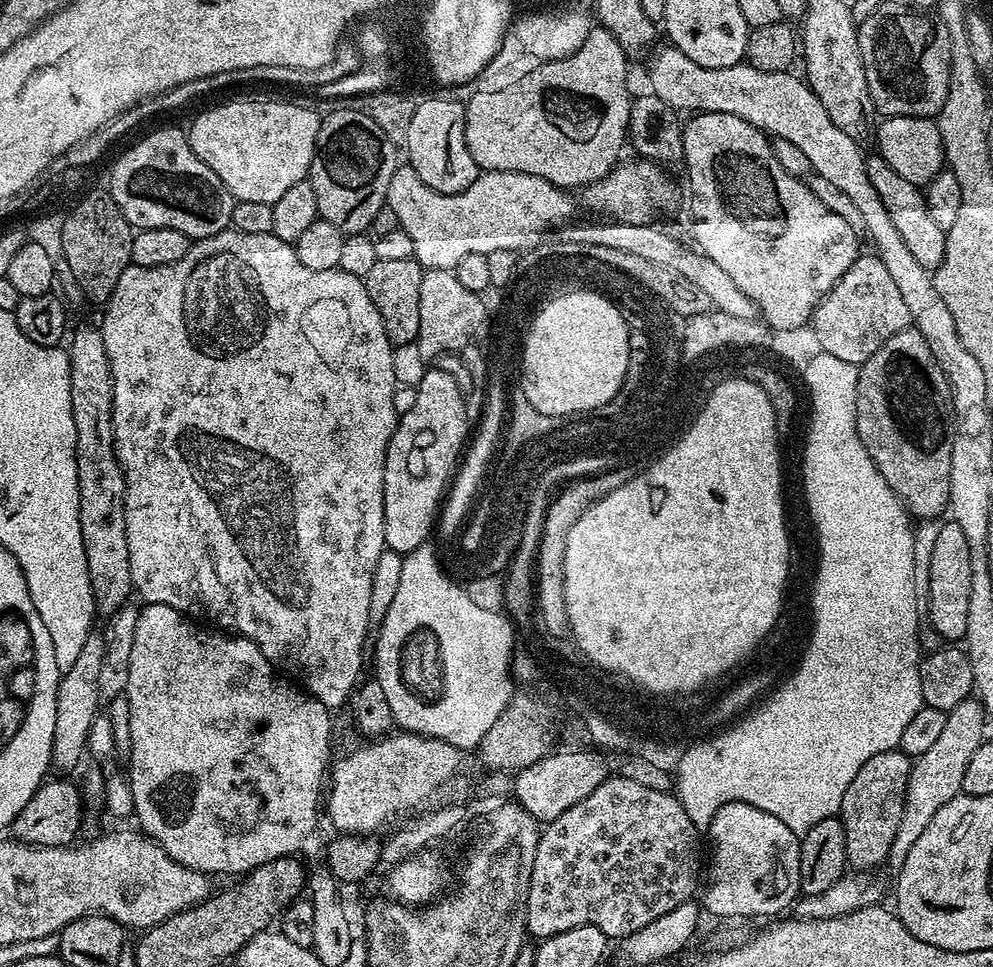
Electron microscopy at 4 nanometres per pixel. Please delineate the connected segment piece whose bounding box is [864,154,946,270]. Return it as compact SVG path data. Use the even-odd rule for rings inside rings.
M878 154L869 155L864 165L874 190L878 192L878 198L882 200L882 206L886 206L886 214L890 214L890 222L894 222L898 234L902 234L902 242L906 242L910 254L918 258L923 268L935 270L946 254L946 233L942 226L938 226L938 222L934 222L934 218L930 218L930 210L924 201L925 193L917 185L902 178Z

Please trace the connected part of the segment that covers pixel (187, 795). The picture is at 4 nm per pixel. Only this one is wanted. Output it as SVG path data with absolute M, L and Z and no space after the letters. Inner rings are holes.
M144 604L139 609L137 626L134 629L134 644L131 647L129 662L129 682L126 691L126 697L129 704L129 730L130 744L129 752L126 755L128 761L128 770L126 777L130 790L133 792L133 810L134 820L137 820L139 827L145 836L151 840L156 840L162 846L162 850L166 850L166 854L170 854L170 858L177 860L182 866L193 868L205 874L213 874L212 872L240 872L236 874L247 874L252 872L258 866L262 866L271 860L277 860L280 856L296 856L309 858L308 856L321 855L322 844L320 848L320 832L316 829L316 810L321 809L320 787L325 787L326 773L330 768L330 760L328 762L328 747L332 744L332 720L330 717L330 709L328 709L321 700L315 700L313 696L301 690L299 687L293 686L287 679L282 678L281 673L272 667L272 664L264 655L262 650L258 650L258 646L254 642L250 642L245 636L239 634L225 634L220 630L211 630L207 632L204 628L199 628L199 623L193 622L184 613L174 610L170 606L162 606L161 604Z

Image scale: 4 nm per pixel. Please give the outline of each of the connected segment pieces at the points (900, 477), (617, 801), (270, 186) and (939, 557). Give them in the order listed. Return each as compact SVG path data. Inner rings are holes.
M909 326L894 334L865 364L859 365L858 394L856 395L856 429L862 446L870 454L874 466L886 478L890 490L913 517L936 518L948 507L950 494L950 393L948 379L938 366L926 338Z
M618 774L602 781L594 794L586 794L586 798L582 798L582 802L574 802L574 806L570 806L566 814L558 814L558 818L543 825L538 854L534 858L534 870L530 874L527 935L536 936L535 939L541 941L559 932L574 930L574 926L598 926L598 930L602 930L602 934L609 938L623 938L642 930L642 926L650 926L650 922L662 918L662 914L670 914L670 910L682 906L682 902L697 895L696 883L700 880L700 836L694 822L690 822L690 814L686 814L686 810L672 792L650 790L650 786L642 786L642 782L634 782Z
M232 100L229 104L220 104L217 108L208 108L196 121L192 124L192 129L187 129L188 144L194 150L194 154L198 154L198 158L202 158L202 162L206 162L214 170L214 174L218 174L218 178L222 178L224 185L232 191L236 200L245 200L246 202L266 202L272 204L278 198L282 198L282 194L286 194L286 190L290 190L290 186L294 186L294 182L305 179L309 175L312 166L312 155L316 152L316 139L318 138L318 130L322 116L318 111L307 108L304 104L291 104L288 100Z
M944 522L940 524L938 530L938 542L934 542L934 554L930 554L930 590L926 593L926 600L928 600L928 612L926 608L926 620L932 623L932 628L940 636L945 636L945 641L948 642L960 642L964 640L966 634L966 614L970 611L970 582L971 582L971 570L970 570L970 547L966 544L966 535L962 532L962 529L957 524L951 522Z

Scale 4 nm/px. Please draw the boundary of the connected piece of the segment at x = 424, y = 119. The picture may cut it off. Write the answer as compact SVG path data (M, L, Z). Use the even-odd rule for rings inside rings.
M453 98L447 100L423 100L417 103L414 119L410 122L410 134L406 151L407 163L434 190L442 194L454 194L466 190L475 182L478 169L466 146L464 133L465 105Z

